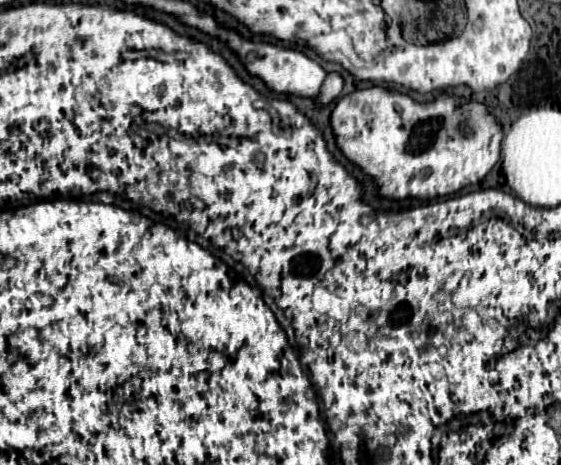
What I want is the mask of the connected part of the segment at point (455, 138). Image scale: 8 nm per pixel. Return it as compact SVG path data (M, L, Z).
M381 87L357 89L341 97L331 113L331 127L339 151L365 175L373 177L379 197L389 201L403 201L409 197L431 201L479 183L499 161L499 145L503 137L501 127L483 103L459 101L449 95L441 95L431 103L417 103L407 95L391 93Z

